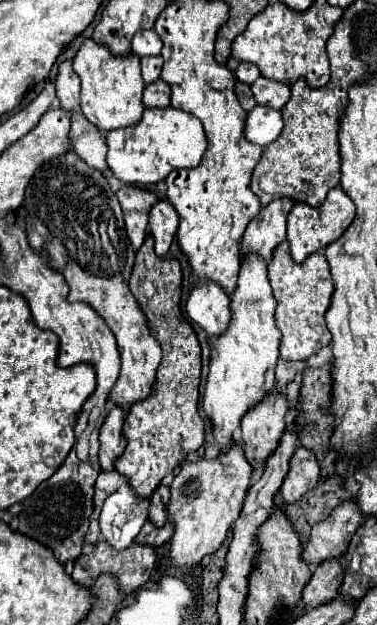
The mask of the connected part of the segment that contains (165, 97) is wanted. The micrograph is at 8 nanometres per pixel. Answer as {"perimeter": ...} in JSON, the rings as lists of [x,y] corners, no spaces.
{"perimeter":[[[162,79],[146,85],[146,87],[144,87],[142,103],[144,103],[144,107],[148,107],[148,109],[168,107],[168,105],[170,105],[170,89],[168,89],[168,85],[166,85]]]}

